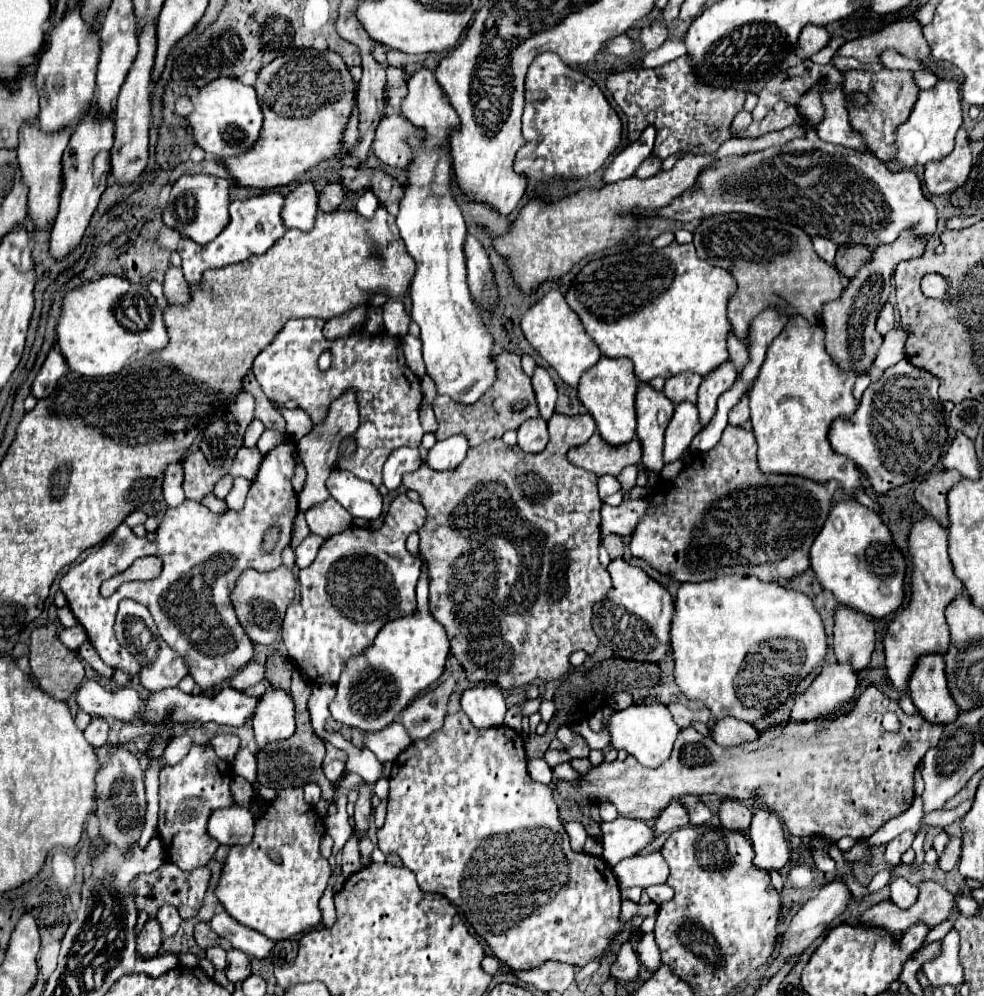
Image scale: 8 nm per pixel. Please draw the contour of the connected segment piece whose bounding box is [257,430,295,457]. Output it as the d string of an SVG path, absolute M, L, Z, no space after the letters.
M265 430L257 442L257 448L264 457L273 446L279 446L281 442L285 442L285 438L289 438L291 442L295 440L287 430Z

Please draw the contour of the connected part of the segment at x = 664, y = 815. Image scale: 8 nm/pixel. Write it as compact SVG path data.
M671 802L671 804L659 814L659 818L655 820L655 824L653 824L653 834L655 834L655 838L659 838L663 832L677 830L677 828L687 826L687 824L689 824L689 814L687 814L687 810L685 810L679 802Z

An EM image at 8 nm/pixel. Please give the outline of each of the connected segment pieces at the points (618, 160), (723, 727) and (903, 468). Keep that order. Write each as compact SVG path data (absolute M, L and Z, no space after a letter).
M645 130L637 142L629 144L623 152L615 156L615 162L611 162L611 166L603 174L603 182L611 184L611 182L619 182L633 176L637 166L645 158L649 158L653 150L653 140L655 140L655 130Z
M723 718L719 722L711 724L711 738L719 744L719 746L739 746L745 742L753 742L757 740L757 730L743 720L737 718Z
M909 360L897 362L895 366L887 368L875 382L869 384L869 388L863 392L863 400L859 408L849 418L833 420L827 434L831 448L837 454L843 454L853 462L857 462L857 468L869 476L873 490L879 494L903 486L921 474L927 474L939 460L941 448L945 446L947 440L943 404L939 400L937 390L939 390L937 378L913 366Z

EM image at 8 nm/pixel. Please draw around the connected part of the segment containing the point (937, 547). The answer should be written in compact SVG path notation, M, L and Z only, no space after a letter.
M925 514L921 520L915 520L909 530L909 554L911 554L911 600L905 608L895 612L887 634L883 636L883 648L887 658L887 674L897 690L905 690L909 682L909 672L915 666L915 660L925 652L945 654L949 646L949 626L945 622L945 608L955 600L963 582L955 576L953 564L947 554L947 528L943 528L935 518Z

